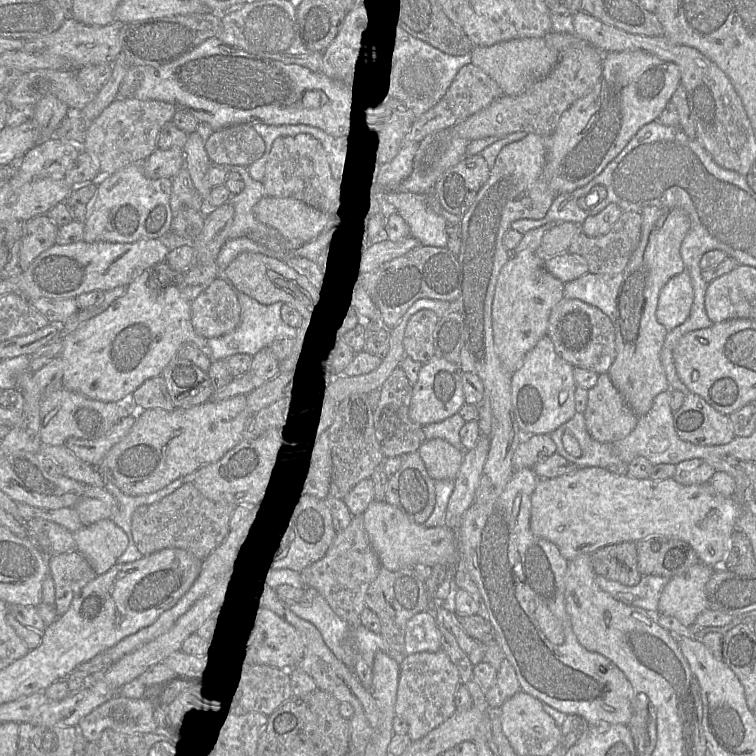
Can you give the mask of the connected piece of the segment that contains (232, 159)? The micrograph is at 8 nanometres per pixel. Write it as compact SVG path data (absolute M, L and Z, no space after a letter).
M250 123L230 125L212 132L204 143L212 165L248 167L260 159L265 142Z

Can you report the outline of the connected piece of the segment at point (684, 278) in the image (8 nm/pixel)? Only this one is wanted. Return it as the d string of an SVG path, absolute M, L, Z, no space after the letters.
M684 270L672 277L661 289L656 311L657 321L667 331L679 326L689 316L693 297L690 276Z

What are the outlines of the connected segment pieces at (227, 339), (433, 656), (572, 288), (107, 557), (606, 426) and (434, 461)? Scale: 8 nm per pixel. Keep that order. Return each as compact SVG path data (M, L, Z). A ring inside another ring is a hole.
M237 292L241 307L240 323L237 328L223 336L208 338L212 349L211 360L227 360L230 356L244 353L255 356L261 349L268 347L275 339L297 335L298 325L285 322L281 316L283 302L263 305L243 292Z
M442 649L437 652L407 655L399 667L395 715L408 723L408 736L413 742L423 738L456 711L454 697L460 684L460 675L456 666Z
M587 272L564 283L563 298L579 299L592 305L614 323L617 318L616 298L621 282L622 274L601 275Z
M112 519L85 525L74 533L77 551L89 562L97 575L106 573L128 547L127 534Z
M608 373L599 374L596 385L588 390L588 403L583 415L589 434L602 443L625 438L638 423L638 417L615 388Z
M440 439L425 441L418 449L432 479L454 481L463 461L463 453L449 442Z

